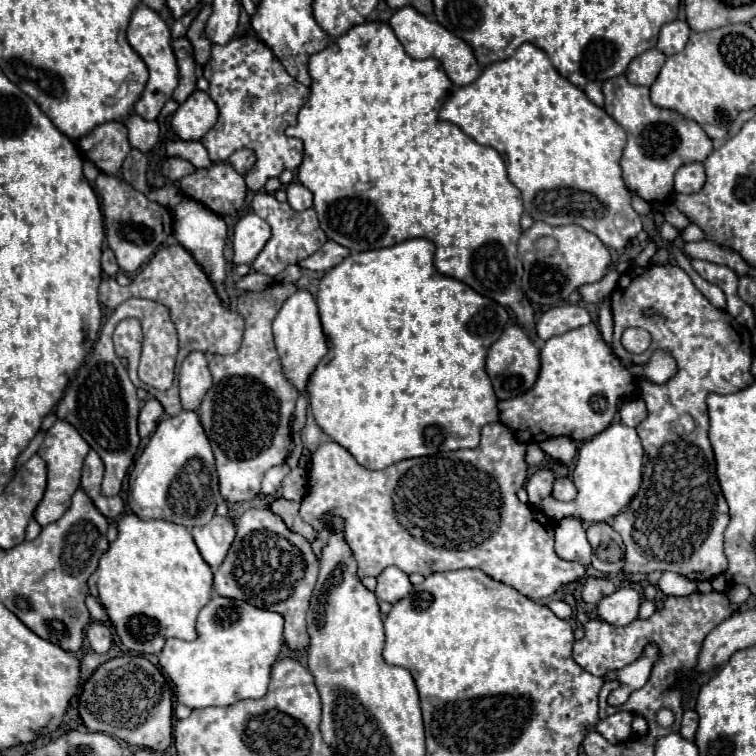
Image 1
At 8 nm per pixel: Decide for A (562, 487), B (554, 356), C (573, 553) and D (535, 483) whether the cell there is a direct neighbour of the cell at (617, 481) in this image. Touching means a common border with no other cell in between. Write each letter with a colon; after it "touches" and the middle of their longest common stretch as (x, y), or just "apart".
A: touches (570, 500)
B: touches (597, 433)
C: touches (573, 516)
D: touches (543, 498)

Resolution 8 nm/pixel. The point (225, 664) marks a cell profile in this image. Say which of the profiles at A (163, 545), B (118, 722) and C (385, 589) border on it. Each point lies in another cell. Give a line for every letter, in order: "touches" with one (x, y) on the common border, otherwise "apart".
A: touches (195, 629)
B: touches (169, 681)
C: apart

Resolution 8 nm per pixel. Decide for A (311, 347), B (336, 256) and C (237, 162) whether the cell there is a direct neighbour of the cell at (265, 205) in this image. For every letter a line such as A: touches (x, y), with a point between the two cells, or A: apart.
A: apart
B: touches (314, 252)
C: apart

